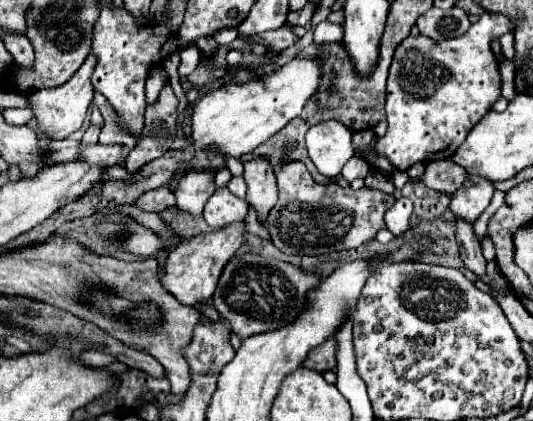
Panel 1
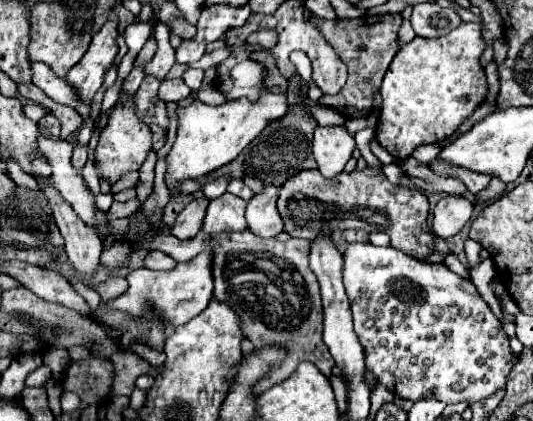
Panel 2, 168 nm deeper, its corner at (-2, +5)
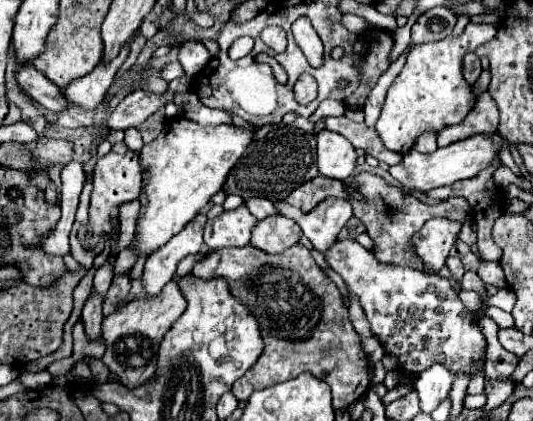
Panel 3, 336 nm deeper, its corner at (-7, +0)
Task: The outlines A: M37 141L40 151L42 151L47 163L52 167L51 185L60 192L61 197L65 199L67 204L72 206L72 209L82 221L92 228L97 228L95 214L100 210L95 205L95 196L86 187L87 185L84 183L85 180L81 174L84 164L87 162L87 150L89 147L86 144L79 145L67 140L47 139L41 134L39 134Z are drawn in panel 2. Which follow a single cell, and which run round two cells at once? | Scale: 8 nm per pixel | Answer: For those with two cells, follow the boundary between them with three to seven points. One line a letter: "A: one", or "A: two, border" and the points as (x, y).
A: two, border (74, 143), (70, 161), (80, 172)

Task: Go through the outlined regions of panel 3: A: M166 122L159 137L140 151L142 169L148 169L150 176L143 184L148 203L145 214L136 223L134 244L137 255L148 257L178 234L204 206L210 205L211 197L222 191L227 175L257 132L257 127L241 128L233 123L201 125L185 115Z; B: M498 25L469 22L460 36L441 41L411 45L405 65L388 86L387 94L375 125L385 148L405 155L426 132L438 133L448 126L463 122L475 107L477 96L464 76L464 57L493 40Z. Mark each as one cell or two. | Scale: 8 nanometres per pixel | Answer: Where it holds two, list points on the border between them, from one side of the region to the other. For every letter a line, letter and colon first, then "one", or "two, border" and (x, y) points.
A: one
B: one

